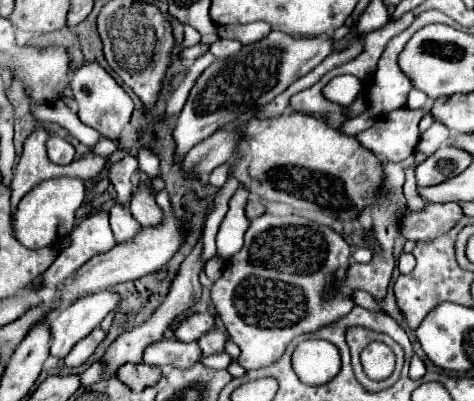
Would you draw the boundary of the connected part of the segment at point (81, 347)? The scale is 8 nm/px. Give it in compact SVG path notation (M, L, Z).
M96 327L88 337L84 337L84 341L78 341L78 343L72 347L72 353L68 353L68 357L64 359L64 363L66 363L68 367L78 367L78 365L82 365L82 363L94 353L94 349L102 343L104 337L106 337L106 333L104 333L100 327Z

